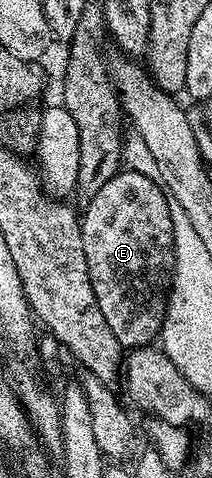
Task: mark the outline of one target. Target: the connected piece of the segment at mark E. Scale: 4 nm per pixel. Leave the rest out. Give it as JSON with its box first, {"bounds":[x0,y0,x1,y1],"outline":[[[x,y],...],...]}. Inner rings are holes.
{"bounds":[80,170,174,348],"outline":[[[125,170],[114,174],[96,196],[89,198],[80,221],[84,260],[88,260],[88,280],[92,280],[96,304],[100,304],[100,312],[104,312],[104,320],[108,320],[108,328],[112,328],[112,336],[116,336],[118,343],[123,348],[137,348],[151,345],[162,333],[168,287],[172,281],[174,237],[165,189],[153,177],[150,179],[138,170]]]}

